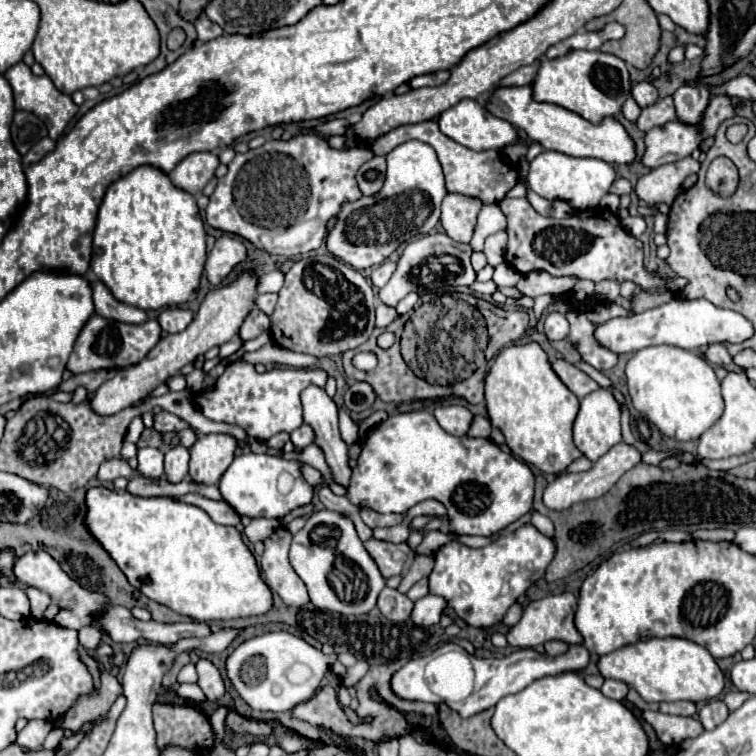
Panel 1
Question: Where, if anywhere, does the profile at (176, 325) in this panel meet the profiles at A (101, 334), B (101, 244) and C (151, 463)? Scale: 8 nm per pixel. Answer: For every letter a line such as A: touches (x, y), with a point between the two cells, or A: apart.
A: touches (160, 326)
B: touches (170, 306)
C: apart

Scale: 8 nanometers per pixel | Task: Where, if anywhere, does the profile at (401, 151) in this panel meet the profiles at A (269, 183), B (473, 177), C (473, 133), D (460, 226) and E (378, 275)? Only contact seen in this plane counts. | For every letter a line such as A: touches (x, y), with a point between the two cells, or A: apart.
A: touches (338, 214)
B: touches (432, 149)
C: apart
D: touches (440, 209)
E: touches (380, 264)

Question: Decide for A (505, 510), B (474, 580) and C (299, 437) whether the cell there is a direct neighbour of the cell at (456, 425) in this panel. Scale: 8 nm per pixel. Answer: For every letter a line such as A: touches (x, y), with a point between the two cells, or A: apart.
A: touches (444, 429)
B: apart
C: apart

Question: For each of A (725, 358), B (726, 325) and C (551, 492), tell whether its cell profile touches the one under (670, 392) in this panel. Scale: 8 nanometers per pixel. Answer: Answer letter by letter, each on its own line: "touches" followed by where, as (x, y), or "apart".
A: touches (709, 362)
B: touches (667, 344)
C: apart

